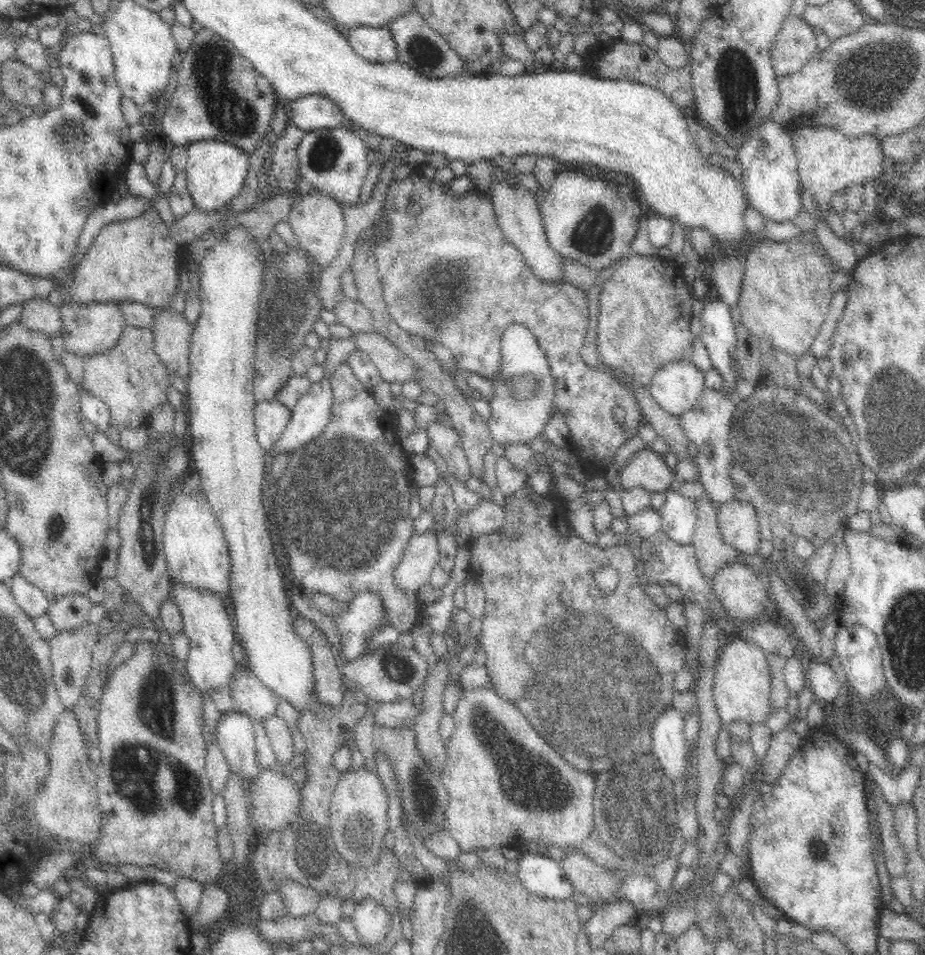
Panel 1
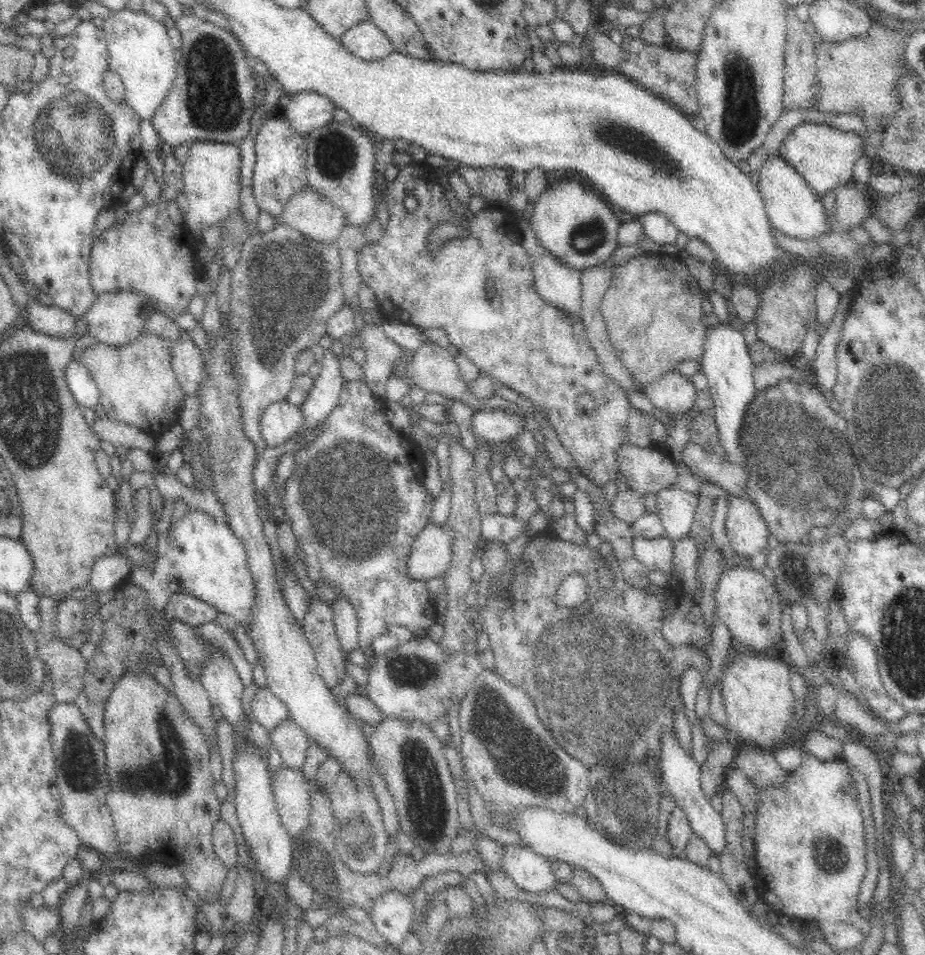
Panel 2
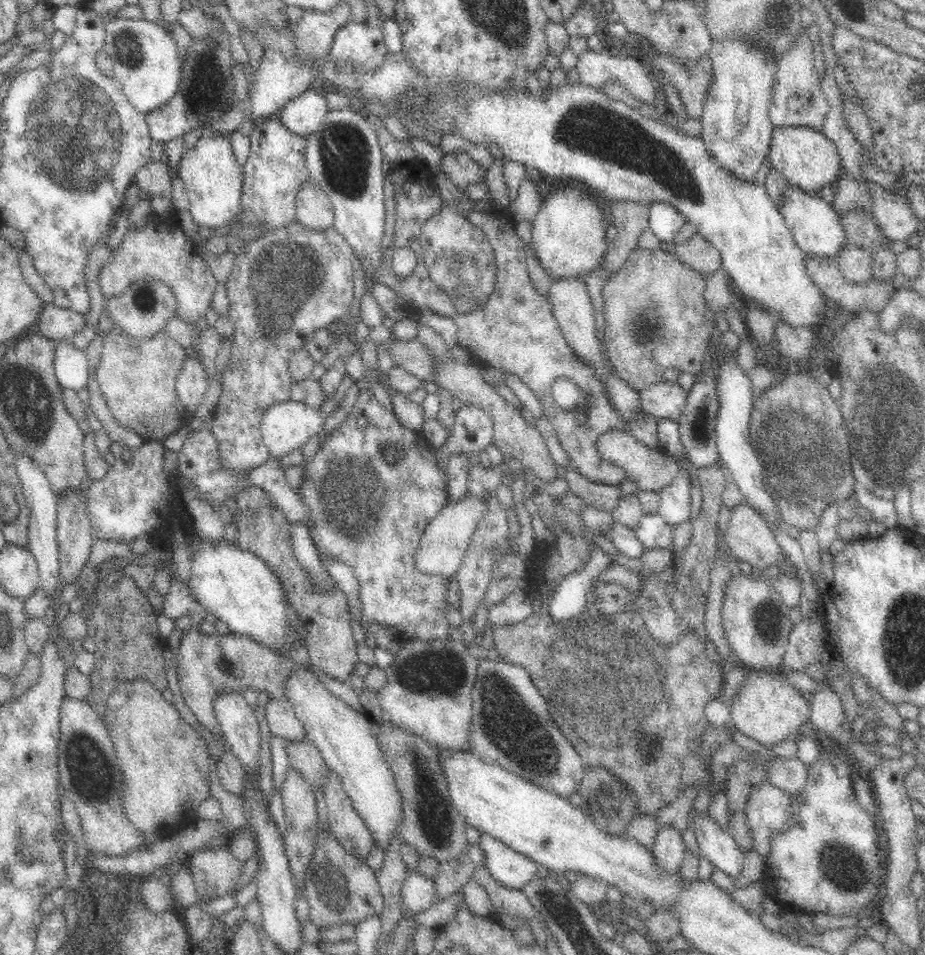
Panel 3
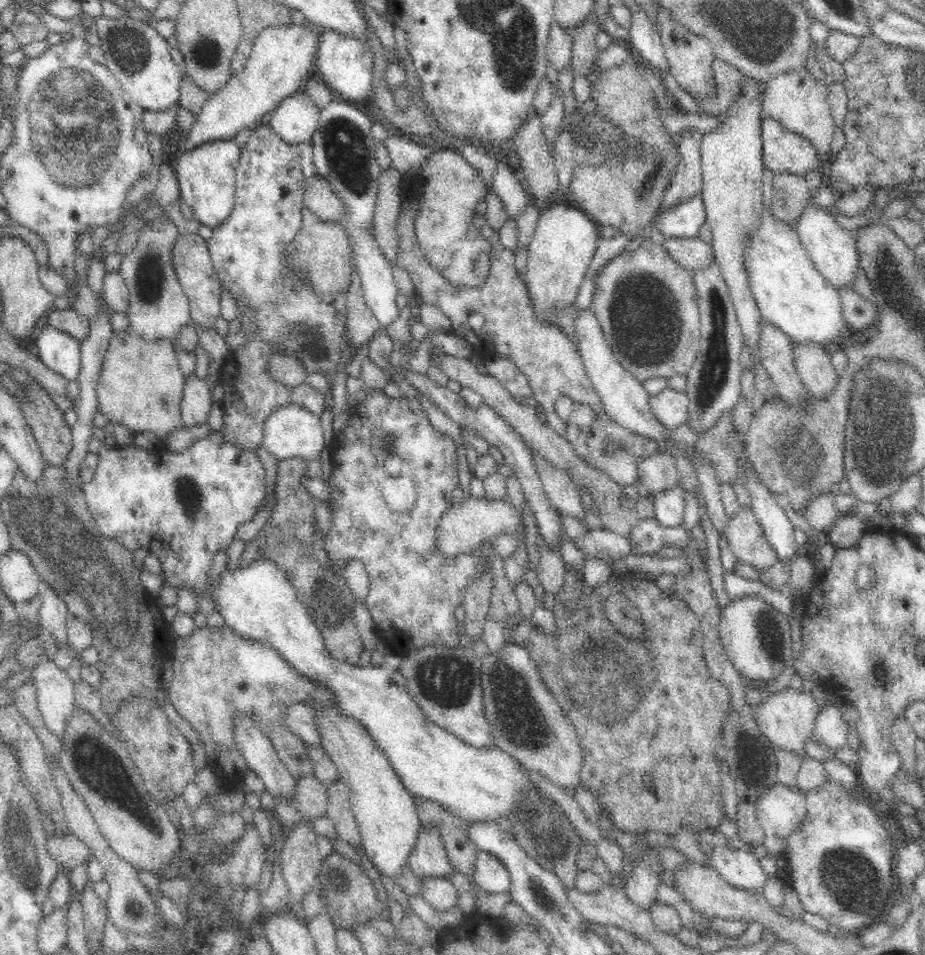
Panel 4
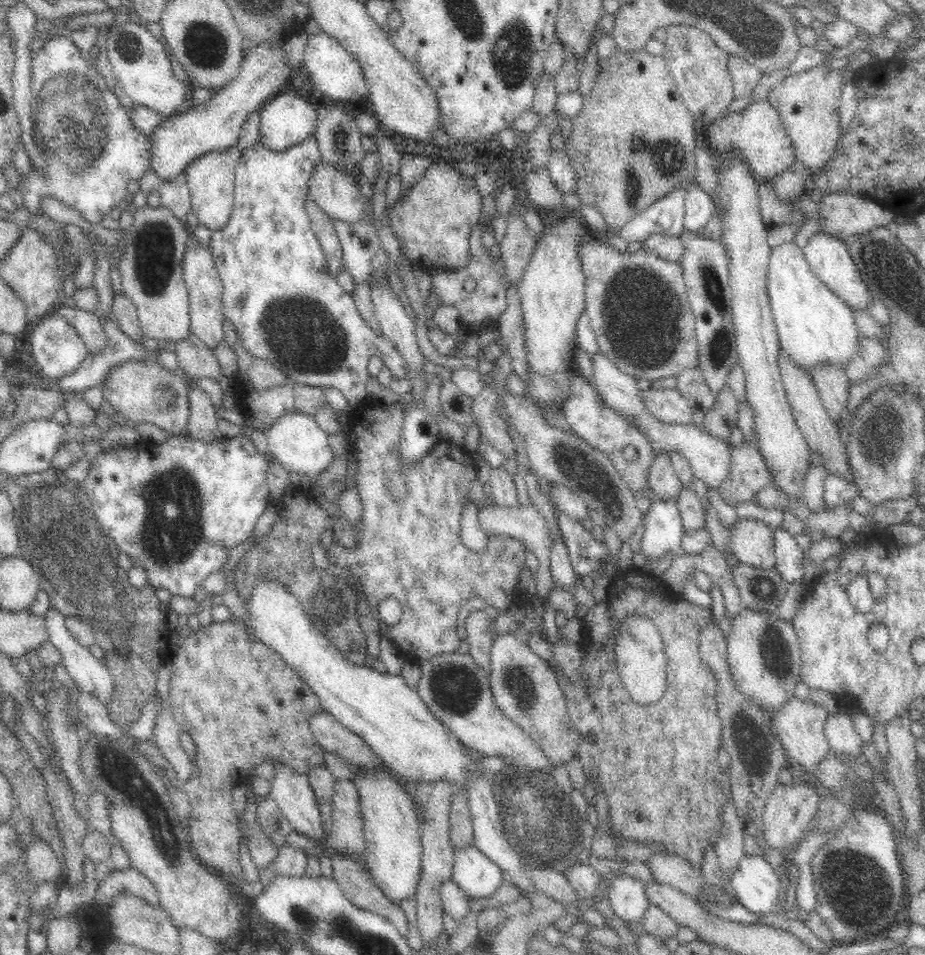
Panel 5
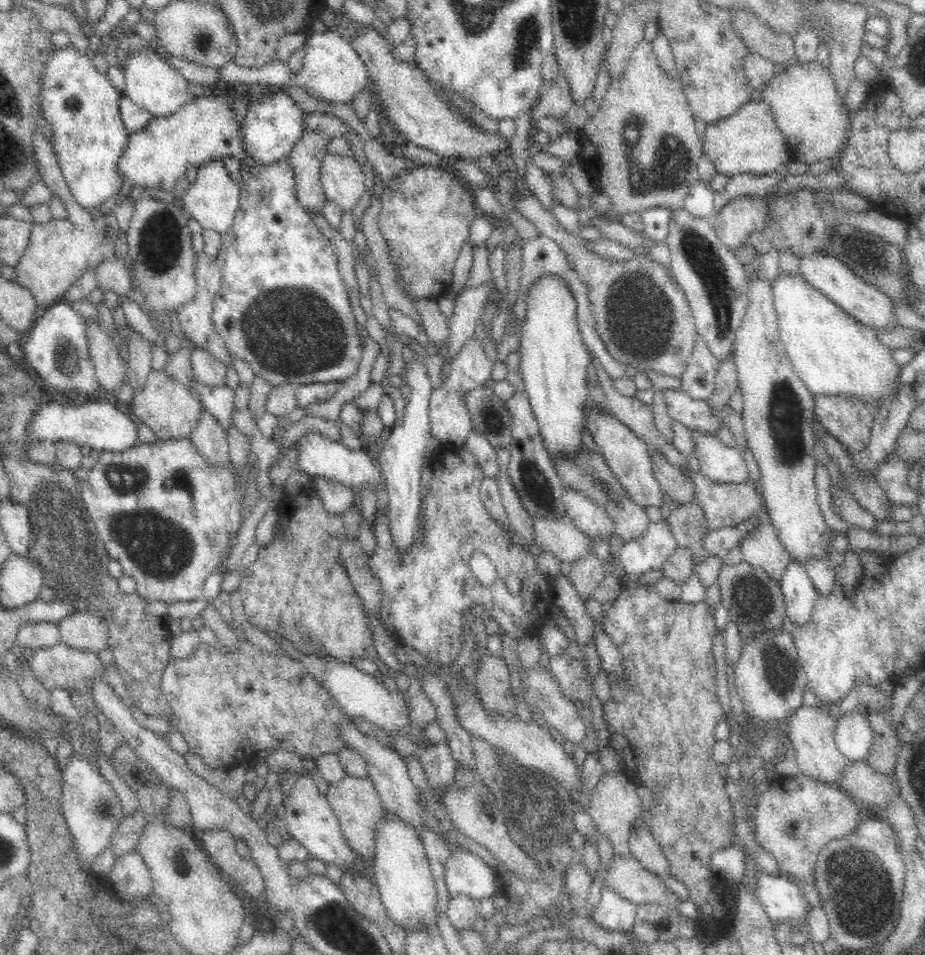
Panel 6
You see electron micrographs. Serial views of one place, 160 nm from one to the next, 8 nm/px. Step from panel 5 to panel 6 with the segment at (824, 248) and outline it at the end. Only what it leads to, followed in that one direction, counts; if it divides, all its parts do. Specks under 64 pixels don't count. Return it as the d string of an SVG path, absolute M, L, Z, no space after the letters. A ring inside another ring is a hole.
M822 249L812 254L804 254L799 264L799 272L808 284L819 290L826 298L833 300L860 324L871 329L896 326L896 321L892 317L892 308L896 304L892 304L880 289L858 278L855 272L837 257L837 254L826 254Z

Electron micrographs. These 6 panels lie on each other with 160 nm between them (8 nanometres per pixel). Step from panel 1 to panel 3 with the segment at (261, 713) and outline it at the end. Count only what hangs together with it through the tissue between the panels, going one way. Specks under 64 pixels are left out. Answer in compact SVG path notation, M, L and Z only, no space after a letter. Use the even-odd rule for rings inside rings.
M272 696L265 705L264 718L268 723L270 736L283 740L294 740L305 736L304 729L294 714L290 701L284 696Z

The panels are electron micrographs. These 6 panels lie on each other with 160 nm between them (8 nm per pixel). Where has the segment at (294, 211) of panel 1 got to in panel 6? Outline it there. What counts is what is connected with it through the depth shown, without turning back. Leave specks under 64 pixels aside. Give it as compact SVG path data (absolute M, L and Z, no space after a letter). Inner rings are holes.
M326 154L320 164L320 186L325 200L330 201L340 209L341 214L351 212L365 192L363 168L355 158L346 156L340 158L336 154Z

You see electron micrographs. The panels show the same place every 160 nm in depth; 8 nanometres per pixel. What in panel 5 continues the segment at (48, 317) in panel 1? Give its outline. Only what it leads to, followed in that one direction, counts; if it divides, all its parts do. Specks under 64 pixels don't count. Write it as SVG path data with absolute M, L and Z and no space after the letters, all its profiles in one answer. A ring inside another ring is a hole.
M58 305L54 311L62 316L62 319L78 333L89 354L101 352L100 348L104 348L104 344L106 344L106 335L95 312L86 312L81 309L65 308Z

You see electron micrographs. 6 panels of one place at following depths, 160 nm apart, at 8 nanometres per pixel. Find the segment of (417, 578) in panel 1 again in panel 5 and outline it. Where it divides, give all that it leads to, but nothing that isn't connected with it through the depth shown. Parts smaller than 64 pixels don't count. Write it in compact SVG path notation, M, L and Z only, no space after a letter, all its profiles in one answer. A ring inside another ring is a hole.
M531 503L521 507L504 507L496 504L483 504L478 506L477 512L478 529L486 533L486 536L502 535L508 538L514 538L524 544L525 550L533 552L539 564L535 572L535 580L537 582L537 594L535 598L546 598L550 588L552 588L552 575L549 567L550 542L552 535L548 531L548 521L538 512L536 506Z

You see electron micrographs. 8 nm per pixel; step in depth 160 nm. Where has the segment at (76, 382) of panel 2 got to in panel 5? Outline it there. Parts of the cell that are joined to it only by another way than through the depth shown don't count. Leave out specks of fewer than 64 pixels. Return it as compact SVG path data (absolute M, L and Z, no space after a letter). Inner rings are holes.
M55 311L32 326L26 338L27 346L32 352L33 365L42 376L50 379L62 379L73 374L89 354L78 333Z

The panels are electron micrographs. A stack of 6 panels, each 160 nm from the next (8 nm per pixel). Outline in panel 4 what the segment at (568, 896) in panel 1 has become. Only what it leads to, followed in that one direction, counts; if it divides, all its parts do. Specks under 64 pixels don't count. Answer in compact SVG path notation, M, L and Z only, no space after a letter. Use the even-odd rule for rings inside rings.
M478 852L474 877L476 885L486 892L508 893L510 890L510 873L506 865L490 853Z

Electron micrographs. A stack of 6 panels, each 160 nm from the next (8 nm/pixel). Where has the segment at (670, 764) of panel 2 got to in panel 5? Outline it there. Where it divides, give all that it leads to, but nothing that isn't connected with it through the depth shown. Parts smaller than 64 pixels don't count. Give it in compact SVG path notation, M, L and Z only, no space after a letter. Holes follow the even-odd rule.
M758 852L750 856L745 854L744 857L741 857L736 869L733 869L729 875L729 884L735 893L737 903L754 913L754 915L776 911L778 903L783 902L783 899L779 897L781 892L780 880L778 880L778 876L776 876L770 864Z

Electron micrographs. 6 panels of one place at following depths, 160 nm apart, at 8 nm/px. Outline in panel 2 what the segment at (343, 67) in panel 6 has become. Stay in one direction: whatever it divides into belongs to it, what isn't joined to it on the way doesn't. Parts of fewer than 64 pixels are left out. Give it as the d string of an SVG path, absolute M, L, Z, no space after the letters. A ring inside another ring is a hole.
M371 21L350 28L341 41L348 52L367 61L380 60L394 51L393 42Z

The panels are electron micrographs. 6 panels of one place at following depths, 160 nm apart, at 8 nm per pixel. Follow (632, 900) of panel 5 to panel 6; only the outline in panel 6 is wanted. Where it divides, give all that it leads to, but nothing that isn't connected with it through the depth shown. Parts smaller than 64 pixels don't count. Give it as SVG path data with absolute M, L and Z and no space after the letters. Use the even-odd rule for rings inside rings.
M606 887L592 919L606 930L627 931L633 929L639 906Z

